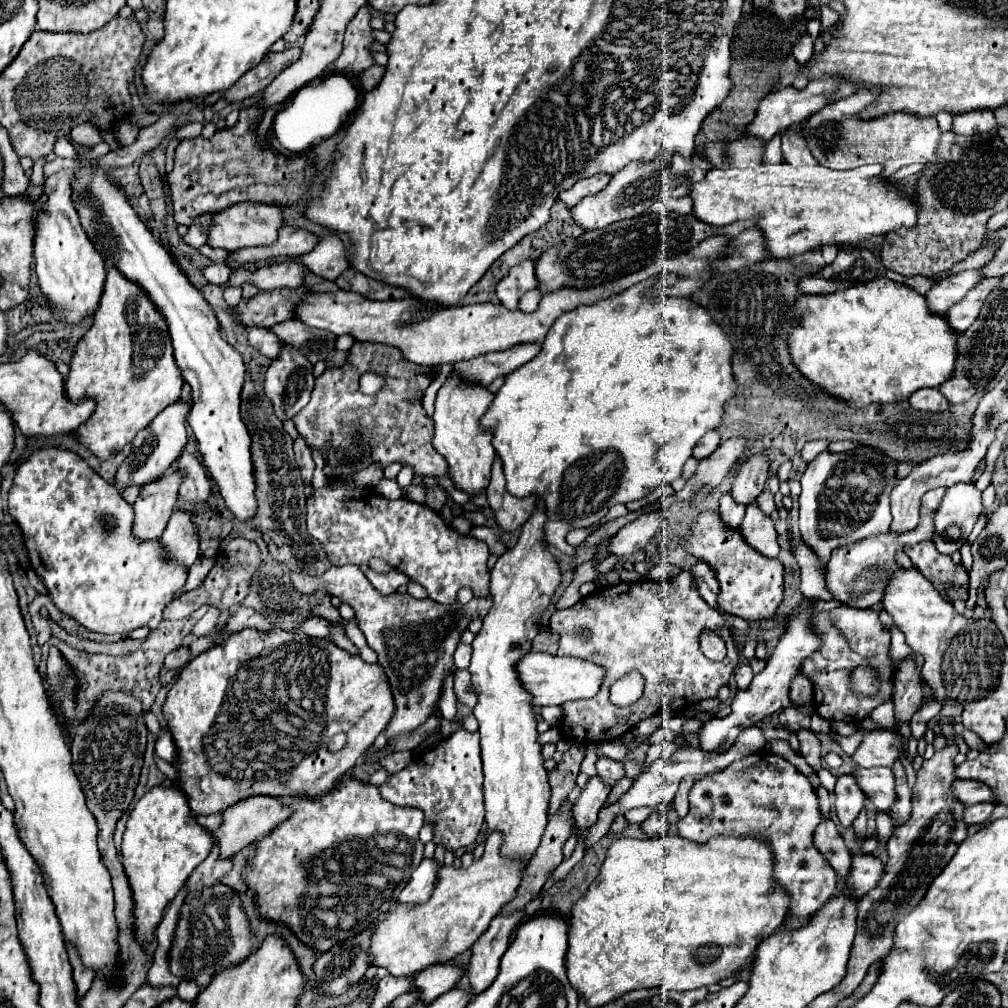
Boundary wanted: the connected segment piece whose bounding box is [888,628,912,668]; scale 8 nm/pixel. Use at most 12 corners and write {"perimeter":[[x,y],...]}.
{"perimeter":[[892,628],[890,654],[896,668],[912,654],[898,628]]}

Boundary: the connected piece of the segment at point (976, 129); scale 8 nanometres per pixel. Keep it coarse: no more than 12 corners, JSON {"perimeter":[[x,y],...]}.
{"perimeter":[[988,110],[954,116],[954,132],[962,136],[984,134],[996,128]]}

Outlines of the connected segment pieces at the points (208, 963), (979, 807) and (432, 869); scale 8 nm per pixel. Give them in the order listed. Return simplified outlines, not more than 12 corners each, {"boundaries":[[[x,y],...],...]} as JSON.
{"boundaries":[[[224,884],[180,908],[170,972],[208,986],[252,932]],[[992,802],[968,806],[964,810],[964,822],[980,824],[994,810]],[[424,858],[398,902],[424,904],[436,884],[436,860]]]}

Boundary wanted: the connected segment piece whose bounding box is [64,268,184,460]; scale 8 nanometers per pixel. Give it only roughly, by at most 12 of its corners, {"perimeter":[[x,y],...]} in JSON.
{"perimeter":[[108,270],[64,386],[96,400],[72,436],[98,460],[184,384],[166,320]]}

